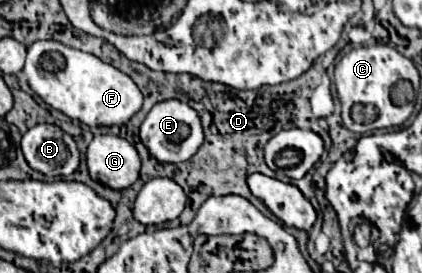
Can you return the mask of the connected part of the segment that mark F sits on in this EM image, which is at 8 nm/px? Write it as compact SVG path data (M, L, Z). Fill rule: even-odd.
M55 39L35 41L27 47L23 73L29 87L47 105L89 127L125 125L143 105L143 95L129 75L121 73L109 63L103 63L91 53L83 53Z

